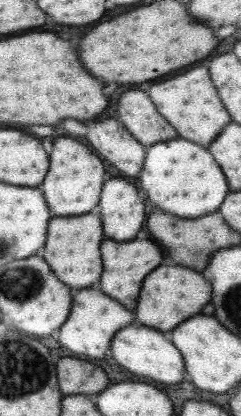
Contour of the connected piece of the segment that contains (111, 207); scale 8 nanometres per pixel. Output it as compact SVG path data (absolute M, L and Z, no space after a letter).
M112 177L104 181L98 207L104 235L110 239L130 241L144 227L144 199L138 189L124 179Z

